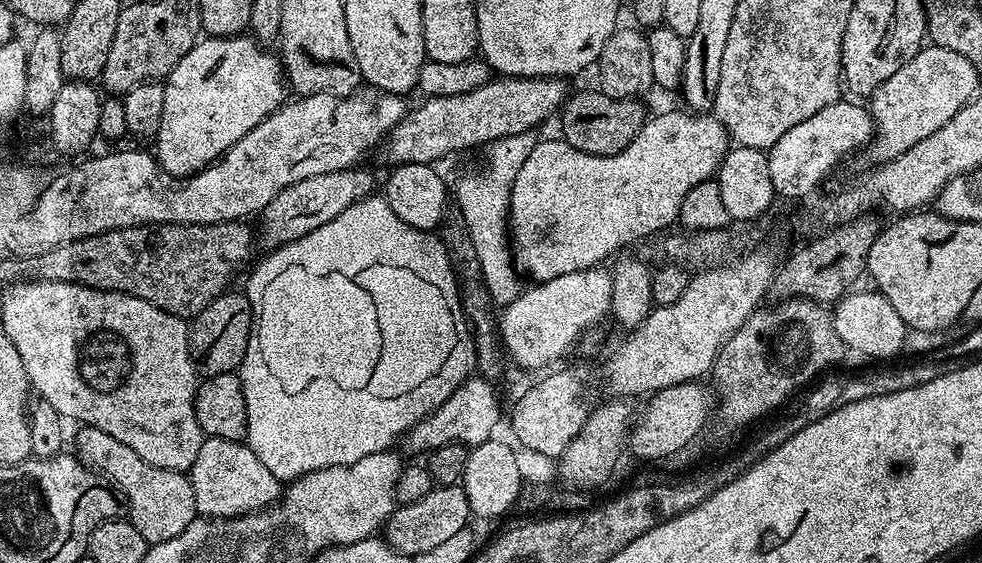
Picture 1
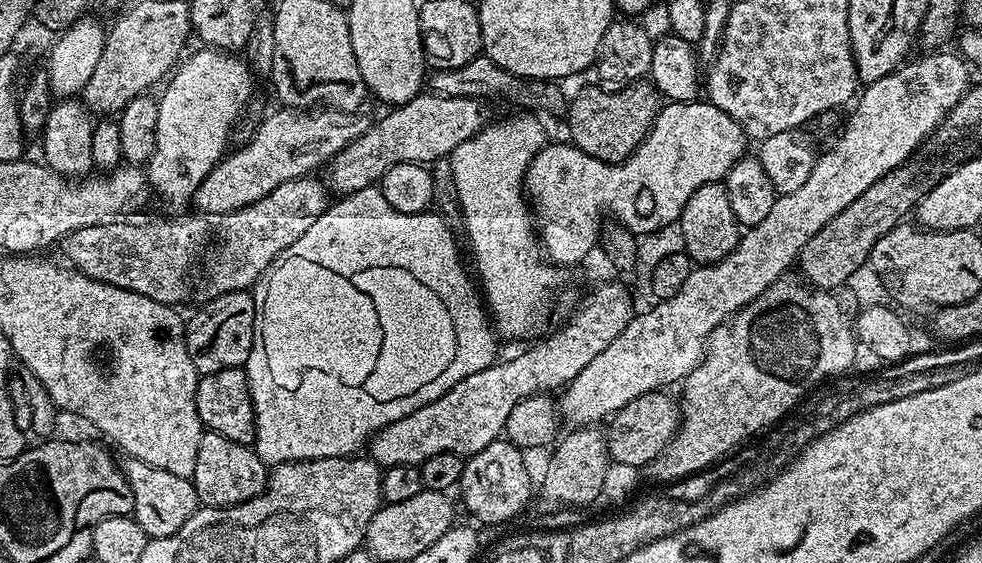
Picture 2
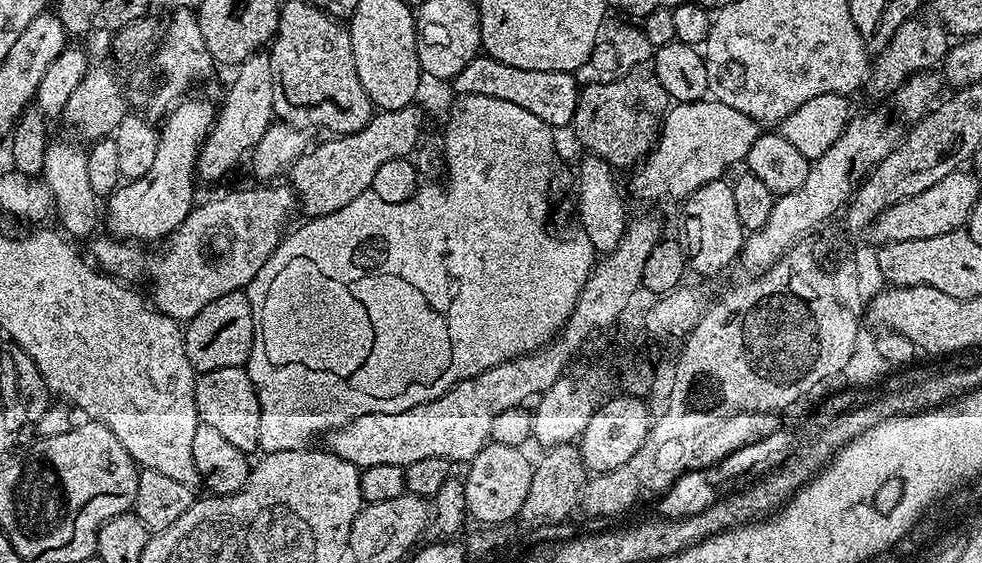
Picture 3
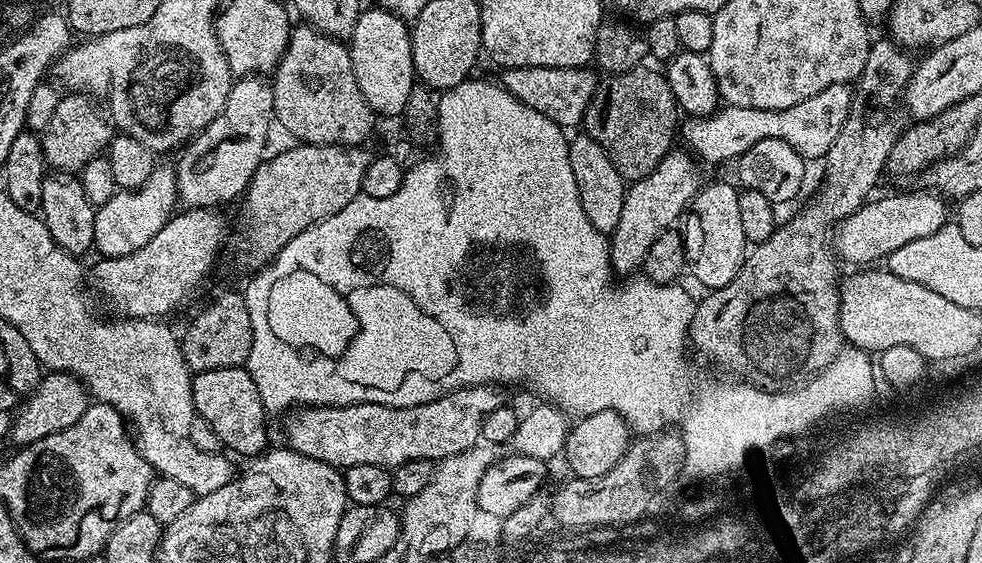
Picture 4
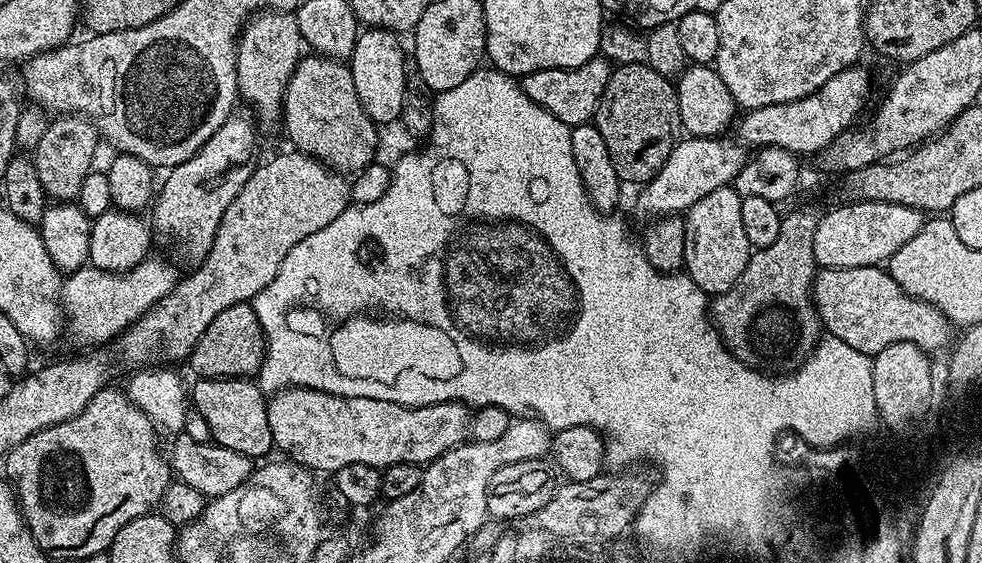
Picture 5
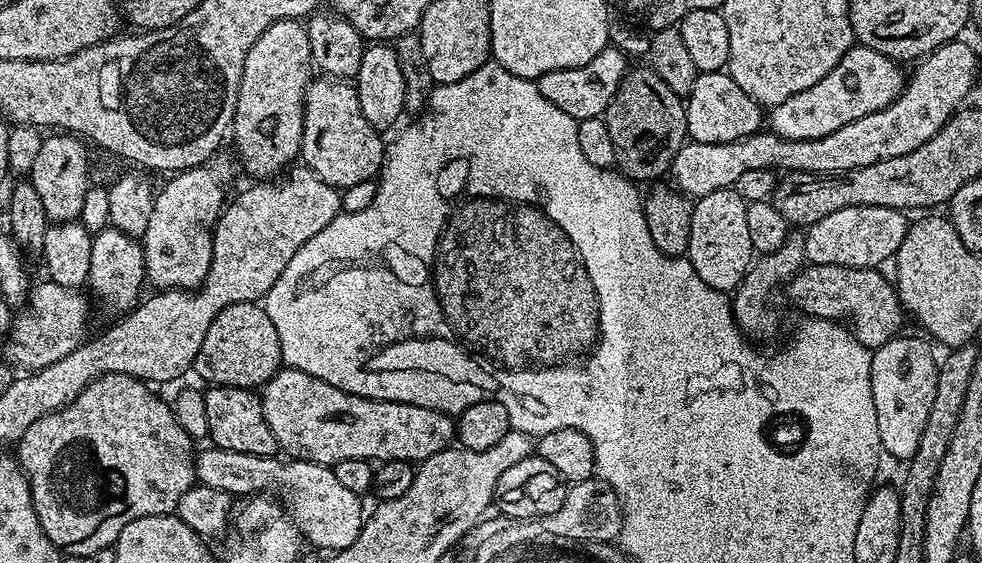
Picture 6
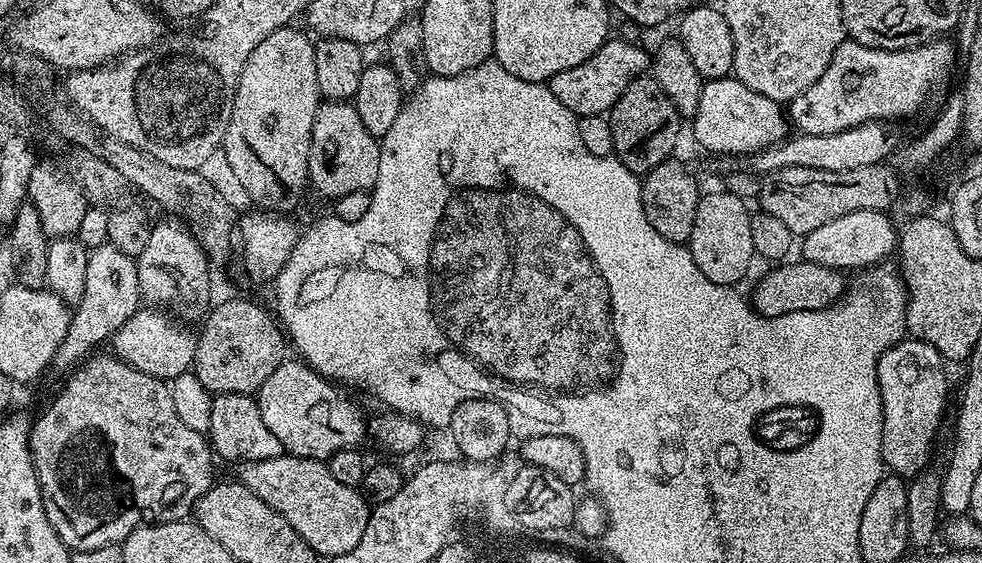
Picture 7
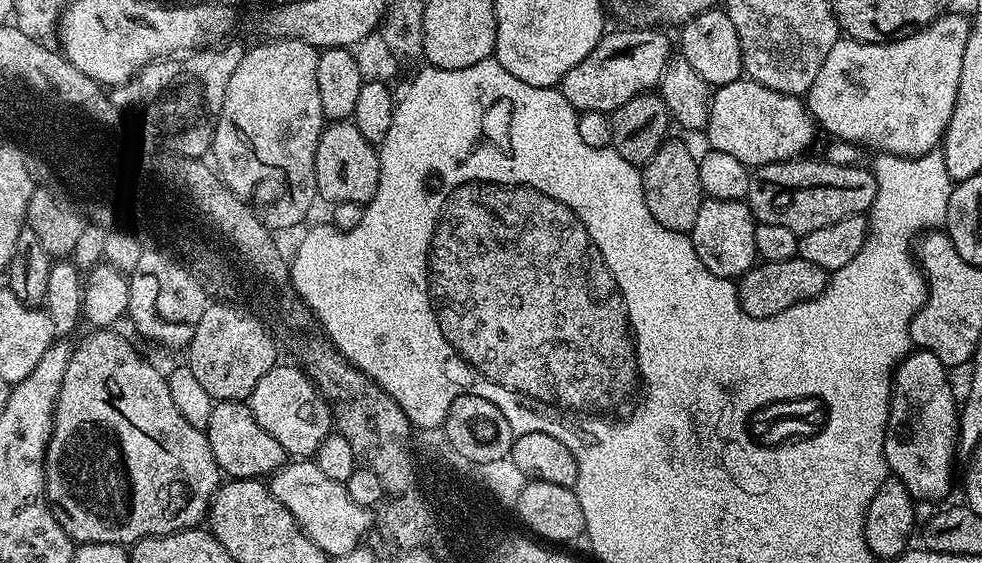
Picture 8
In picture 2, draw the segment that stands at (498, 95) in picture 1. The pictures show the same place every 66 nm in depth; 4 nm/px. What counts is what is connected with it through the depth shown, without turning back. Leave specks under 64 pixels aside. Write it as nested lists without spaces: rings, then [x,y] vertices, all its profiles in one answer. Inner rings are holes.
[[[421,94],[410,102],[393,107],[381,120],[365,127],[360,135],[326,165],[329,193],[343,198],[363,188],[373,187],[398,162],[431,165],[433,160],[451,157],[452,151],[474,134],[478,134],[486,123],[485,105],[470,98],[446,98],[435,94]]]

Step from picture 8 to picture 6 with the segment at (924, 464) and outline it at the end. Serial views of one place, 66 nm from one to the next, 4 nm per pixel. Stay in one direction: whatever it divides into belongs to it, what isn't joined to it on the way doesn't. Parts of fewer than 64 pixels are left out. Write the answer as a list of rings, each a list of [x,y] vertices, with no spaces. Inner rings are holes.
[[[897,334],[890,342],[872,352],[872,377],[870,386],[874,390],[874,410],[878,414],[878,438],[880,447],[896,460],[907,462],[922,442],[922,430],[926,430],[926,418],[930,418],[930,406],[934,406],[934,394],[938,394],[938,356],[932,353],[933,345],[923,335],[904,336]]]

